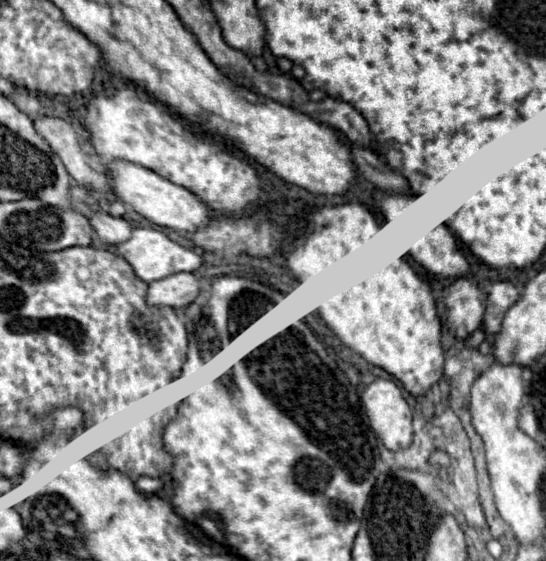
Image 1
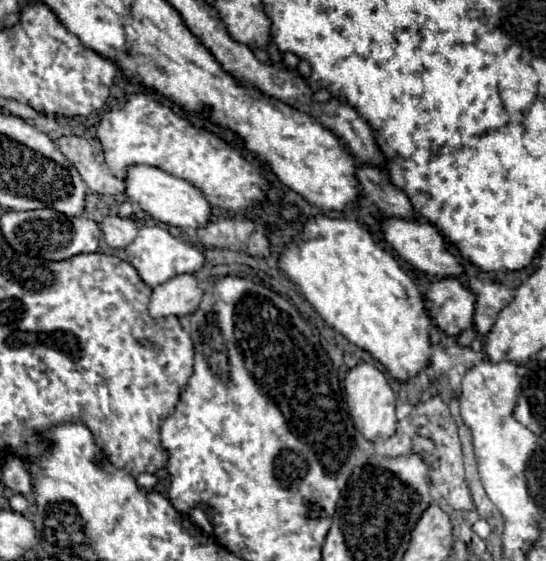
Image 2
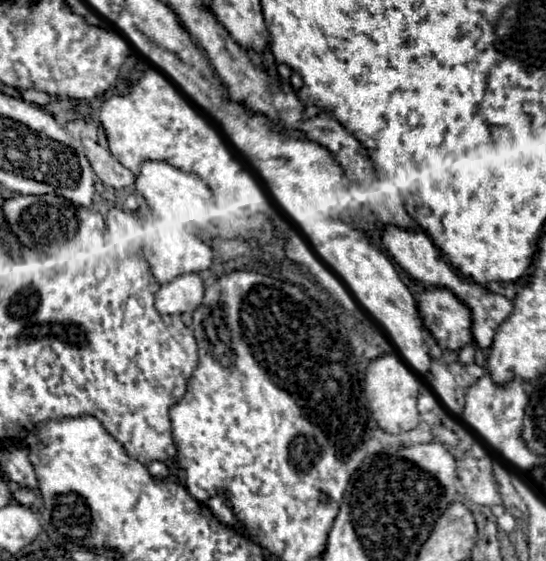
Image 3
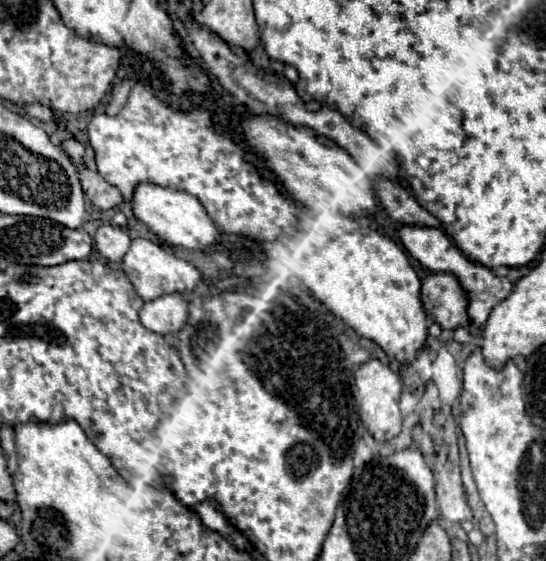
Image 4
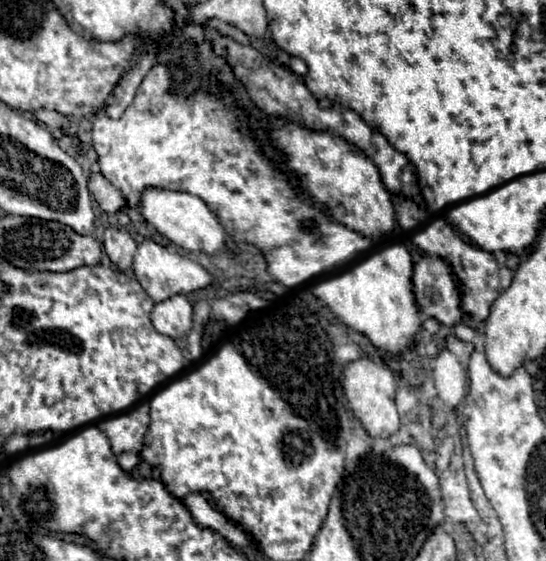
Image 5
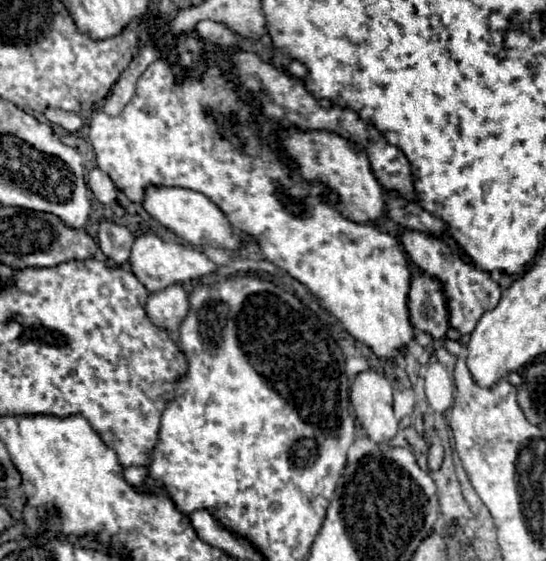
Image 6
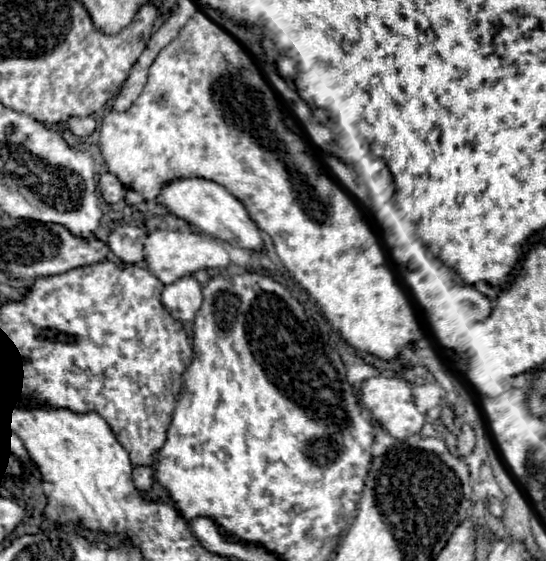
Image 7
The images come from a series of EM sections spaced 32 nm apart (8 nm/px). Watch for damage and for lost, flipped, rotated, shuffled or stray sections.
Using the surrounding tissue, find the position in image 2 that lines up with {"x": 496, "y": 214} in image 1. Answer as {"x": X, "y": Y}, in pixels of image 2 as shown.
{"x": 485, "y": 214}

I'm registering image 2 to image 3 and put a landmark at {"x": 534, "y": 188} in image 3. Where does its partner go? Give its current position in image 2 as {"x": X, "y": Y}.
{"x": 545, "y": 181}

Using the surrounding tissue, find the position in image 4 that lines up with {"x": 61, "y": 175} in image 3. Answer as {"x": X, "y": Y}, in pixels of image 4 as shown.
{"x": 48, "y": 194}

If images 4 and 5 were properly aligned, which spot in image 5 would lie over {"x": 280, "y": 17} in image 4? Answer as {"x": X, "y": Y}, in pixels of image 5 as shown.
{"x": 289, "y": 8}

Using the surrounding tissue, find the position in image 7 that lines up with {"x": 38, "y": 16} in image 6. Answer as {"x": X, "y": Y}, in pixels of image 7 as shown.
{"x": 55, "y": 22}

